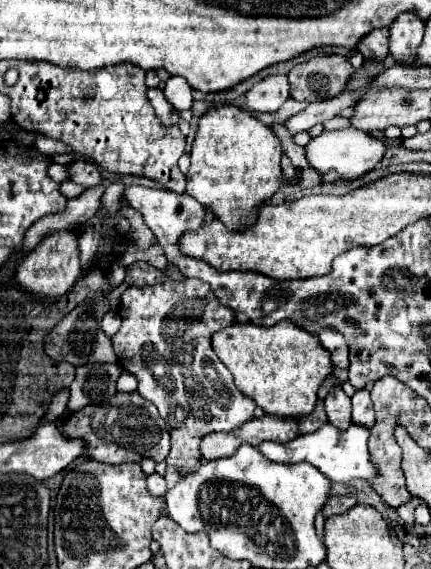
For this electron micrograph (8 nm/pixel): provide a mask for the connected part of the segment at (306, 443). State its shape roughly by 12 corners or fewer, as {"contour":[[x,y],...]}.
{"contour":[[326,423],[258,449],[276,463],[308,461],[330,481],[380,477],[370,429]]}

